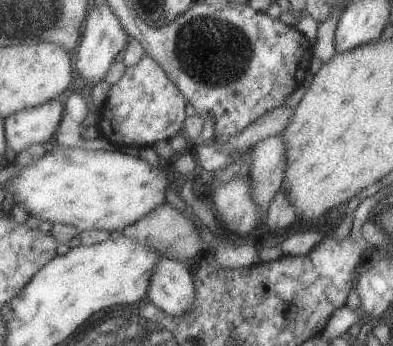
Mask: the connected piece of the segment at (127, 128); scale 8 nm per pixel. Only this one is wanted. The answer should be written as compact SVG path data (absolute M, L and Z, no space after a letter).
M143 54L135 66L125 67L121 79L110 86L107 98L100 106L96 129L107 146L135 146L138 150L149 148L155 142L168 142L181 133L186 119L186 104L185 96L175 88L175 84L167 78L161 66L149 54Z

